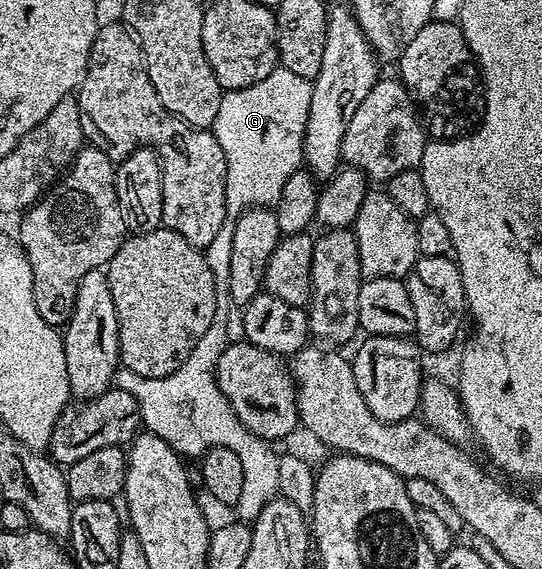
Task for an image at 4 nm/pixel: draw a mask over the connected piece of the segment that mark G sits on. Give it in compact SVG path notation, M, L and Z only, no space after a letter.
M277 65L266 80L258 80L258 84L223 91L218 116L210 129L216 135L218 144L222 144L222 152L226 152L226 212L229 217L222 228L218 228L218 236L203 247L204 259L206 264L210 264L216 285L215 318L190 356L170 376L146 378L122 368L114 379L115 387L128 392L139 404L143 427L165 440L177 454L186 458L200 458L214 447L229 448L237 453L242 465L243 482L234 513L239 521L249 524L255 522L262 508L279 495L280 457L277 451L273 451L275 449L271 443L254 436L238 420L237 413L218 388L216 380L218 357L230 341L226 320L232 306L228 296L228 277L234 224L242 212L256 206L271 207L278 196L282 196L282 184L286 184L286 180L301 169L311 95L312 82L282 65Z

